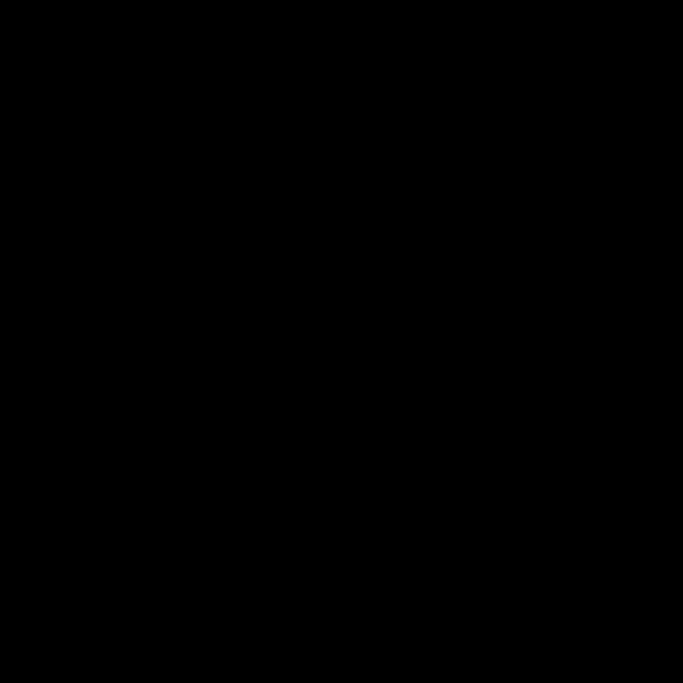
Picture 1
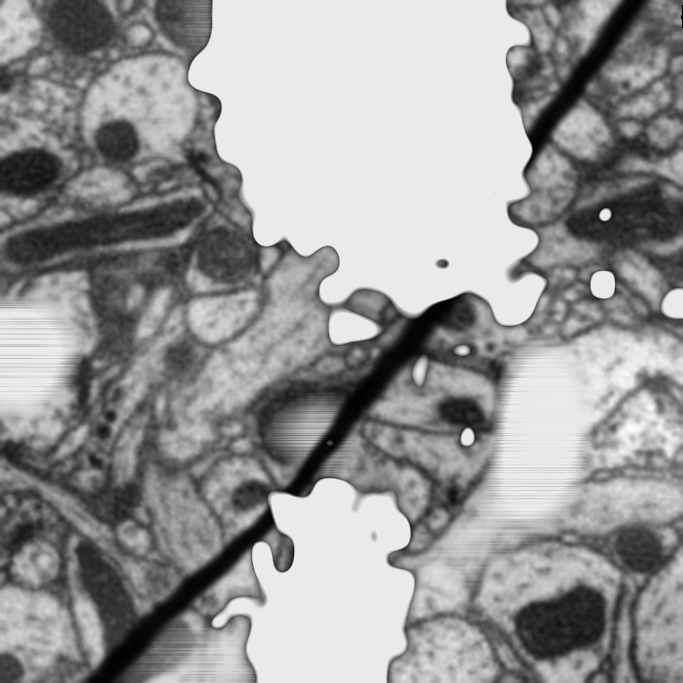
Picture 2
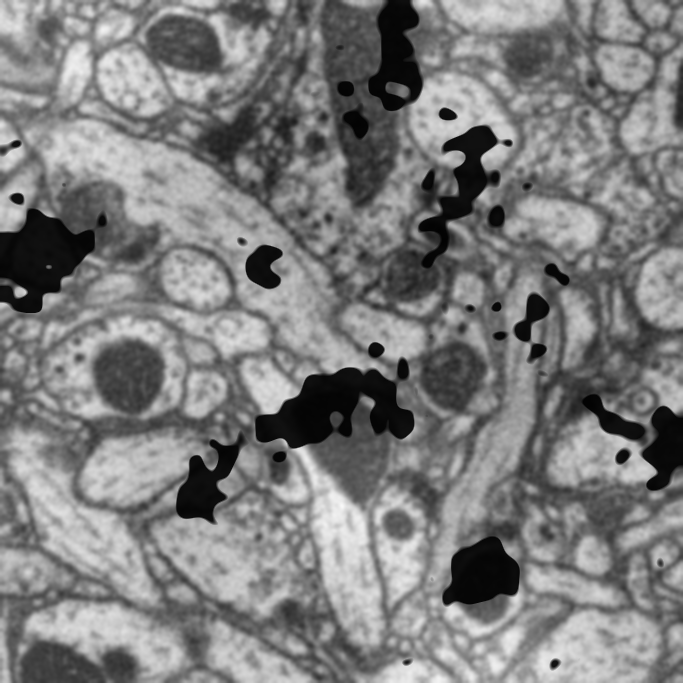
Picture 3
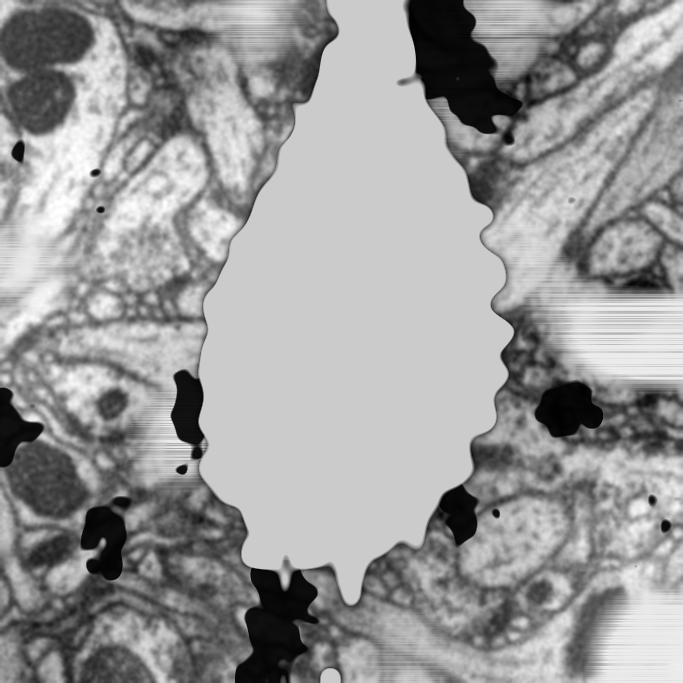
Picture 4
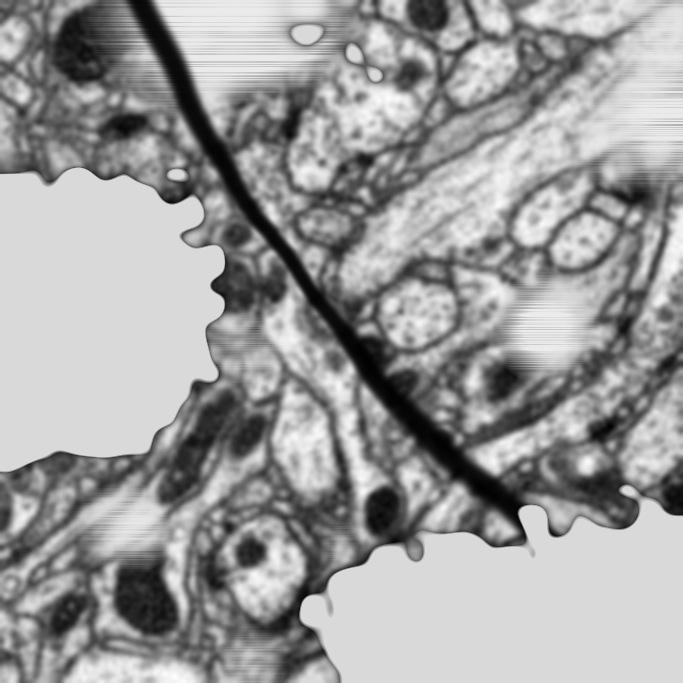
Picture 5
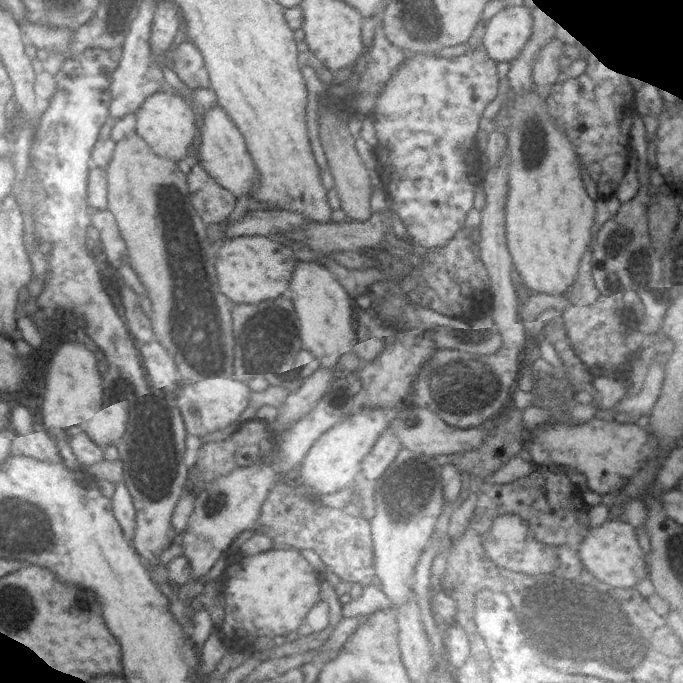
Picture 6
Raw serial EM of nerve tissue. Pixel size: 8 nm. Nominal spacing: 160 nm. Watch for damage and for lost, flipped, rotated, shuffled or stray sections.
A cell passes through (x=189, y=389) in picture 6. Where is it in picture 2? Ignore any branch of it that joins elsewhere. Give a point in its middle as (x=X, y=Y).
(x=452, y=462)

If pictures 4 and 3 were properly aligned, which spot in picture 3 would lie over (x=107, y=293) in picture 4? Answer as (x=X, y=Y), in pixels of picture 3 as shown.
(x=295, y=562)

